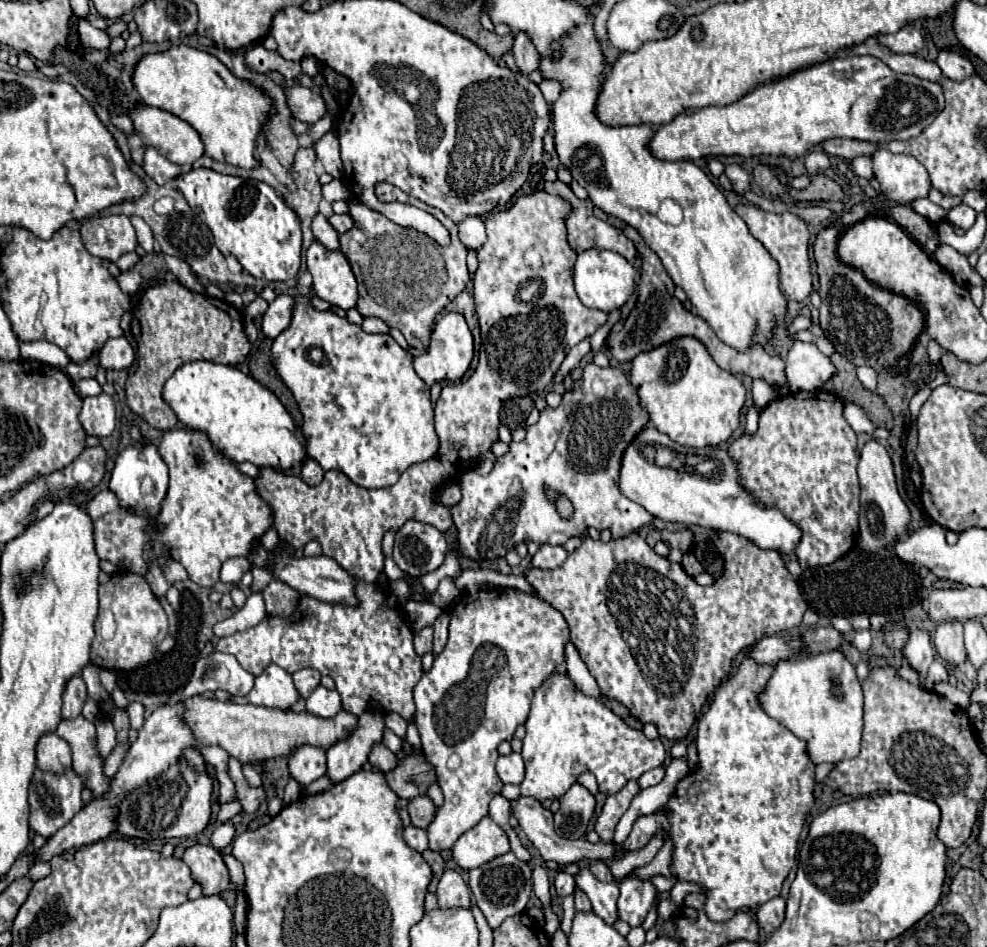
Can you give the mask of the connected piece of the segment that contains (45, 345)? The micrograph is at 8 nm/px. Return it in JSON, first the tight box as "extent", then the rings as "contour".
{"extent":[19,340,71,370],"contour":[[[19,340],[19,350],[21,350],[21,358],[25,358],[25,360],[43,362],[43,364],[49,364],[49,366],[55,366],[61,370],[71,364],[69,356],[47,340],[33,340],[33,342]]]}

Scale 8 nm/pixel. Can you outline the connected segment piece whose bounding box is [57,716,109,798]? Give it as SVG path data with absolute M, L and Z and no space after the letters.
M77 716L77 718L71 718L71 720L63 718L63 720L59 722L59 726L57 726L57 734L59 734L61 738L65 738L65 740L69 742L71 750L73 750L73 770L75 770L77 774L85 776L85 786L93 790L95 798L101 796L101 794L109 788L109 780L107 780L107 778L103 776L103 772L101 772L103 760L97 756L97 750L95 750L95 724L89 722L87 718L83 718L83 716Z

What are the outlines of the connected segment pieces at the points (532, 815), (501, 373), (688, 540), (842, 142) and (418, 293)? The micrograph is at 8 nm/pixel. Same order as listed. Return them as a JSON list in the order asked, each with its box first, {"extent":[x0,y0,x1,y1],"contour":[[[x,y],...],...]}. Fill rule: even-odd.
[{"extent":[513,796,621,866],"contour":[[[521,796],[517,802],[513,802],[513,814],[517,816],[521,828],[525,830],[525,834],[533,842],[533,846],[539,850],[539,854],[545,860],[555,860],[561,866],[571,864],[571,862],[581,862],[581,860],[611,860],[613,856],[617,856],[621,852],[615,848],[615,844],[607,844],[603,840],[599,840],[595,844],[591,844],[587,840],[563,840],[553,828],[553,814],[547,812],[547,808],[535,798]]]},{"extent":[255,192,607,582],"contour":[[[533,192],[529,196],[519,196],[511,208],[493,212],[485,218],[487,242],[477,250],[479,268],[473,276],[473,284],[481,338],[483,344],[491,344],[491,364],[487,352],[481,350],[477,370],[469,380],[443,386],[435,404],[435,430],[441,440],[437,456],[409,466],[401,474],[397,484],[379,490],[359,488],[339,470],[325,472],[323,482],[311,488],[299,476],[283,474],[271,468],[261,468],[261,478],[255,480],[257,492],[273,508],[273,528],[279,530],[279,538],[285,544],[289,544],[291,548],[303,548],[309,542],[309,538],[319,540],[323,546],[323,554],[331,556],[341,568],[347,568],[351,576],[365,582],[375,582],[379,572],[383,570],[385,556],[381,552],[381,540],[387,530],[399,530],[411,518],[431,524],[441,532],[447,532],[453,526],[451,510],[439,506],[433,494],[447,482],[457,480],[457,476],[471,470],[475,466],[473,460],[481,452],[487,452],[491,448],[493,440],[497,440],[501,404],[507,398],[527,396],[529,392],[537,392],[549,386],[567,352],[583,338],[591,336],[607,320],[607,314],[603,310],[585,308],[573,290],[571,274],[577,254],[567,242],[567,230],[563,224],[569,210],[571,206],[563,198],[551,196],[547,192]]]},{"extent":[647,530,693,552],"contour":[[[651,530],[649,536],[647,536],[647,544],[649,546],[655,546],[655,542],[667,542],[671,548],[679,549],[682,552],[692,550],[693,548],[693,534],[689,530],[683,530],[683,532],[671,532],[668,530]]]},{"extent":[823,138,879,160],"contour":[[[831,138],[825,140],[823,150],[831,156],[841,156],[845,160],[853,160],[855,156],[871,156],[879,146],[873,142],[861,142],[861,140],[847,140],[847,138]]]},{"extent":[339,182,471,352],"contour":[[[387,182],[375,184],[375,192],[381,202],[405,202],[419,206],[421,210],[433,214],[451,234],[451,244],[443,248],[429,236],[411,228],[397,226],[383,214],[353,200],[349,202],[349,214],[353,216],[355,226],[339,238],[339,248],[347,256],[359,284],[359,314],[363,318],[381,318],[391,328],[399,328],[411,348],[425,352],[429,348],[429,338],[437,314],[449,302],[453,302],[453,298],[467,286],[471,278],[465,262],[467,248],[457,236],[455,222],[449,220],[441,210],[427,206],[413,196],[407,196],[403,190]]]}]

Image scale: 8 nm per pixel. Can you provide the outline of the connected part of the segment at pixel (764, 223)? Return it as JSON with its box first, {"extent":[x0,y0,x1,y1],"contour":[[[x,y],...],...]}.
{"extent":[737,204,813,300],"contour":[[[739,204],[737,214],[749,226],[749,232],[763,242],[763,246],[771,252],[771,256],[779,262],[781,268],[781,286],[789,300],[805,300],[813,292],[813,276],[811,276],[811,262],[809,262],[809,230],[805,220],[795,214],[775,214],[763,212],[755,204]]]}

